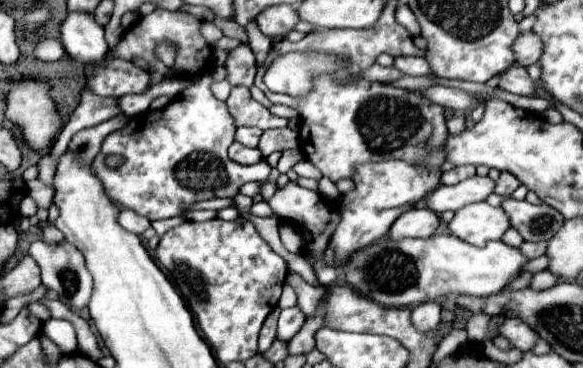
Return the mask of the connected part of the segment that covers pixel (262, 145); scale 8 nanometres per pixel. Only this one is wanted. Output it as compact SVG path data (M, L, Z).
M291 127L265 131L261 141L259 141L259 149L263 153L263 161L267 161L267 157L273 151L277 151L277 149L297 149L297 147L299 147L299 133L293 131Z

